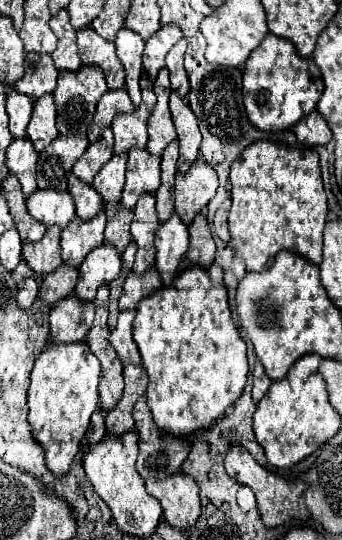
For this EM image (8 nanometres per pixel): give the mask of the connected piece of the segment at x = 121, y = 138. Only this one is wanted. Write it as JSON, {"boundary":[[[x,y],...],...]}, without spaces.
{"boundary":[[[142,75],[140,79],[140,89],[142,89],[142,103],[136,111],[118,115],[112,123],[114,131],[114,153],[122,155],[128,153],[134,147],[146,149],[148,141],[148,117],[152,115],[152,109],[156,105],[156,95],[154,95],[154,83],[148,79],[148,75]]]}

